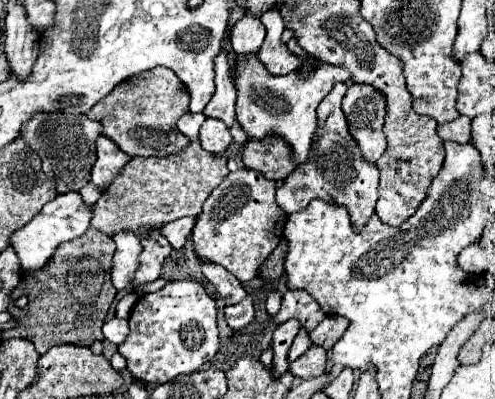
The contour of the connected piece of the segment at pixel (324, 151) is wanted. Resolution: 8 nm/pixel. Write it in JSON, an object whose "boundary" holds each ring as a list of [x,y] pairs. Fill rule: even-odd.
{"boundary":[[[337,84],[329,96],[317,108],[317,136],[313,140],[315,156],[307,162],[299,164],[277,188],[277,204],[287,212],[299,212],[309,206],[311,200],[323,200],[329,204],[345,206],[351,216],[351,226],[359,232],[369,218],[375,214],[377,202],[377,184],[379,184],[379,170],[373,162],[367,162],[361,156],[361,150],[353,136],[349,134],[345,114],[341,110],[341,100],[347,92],[347,84]]]}

